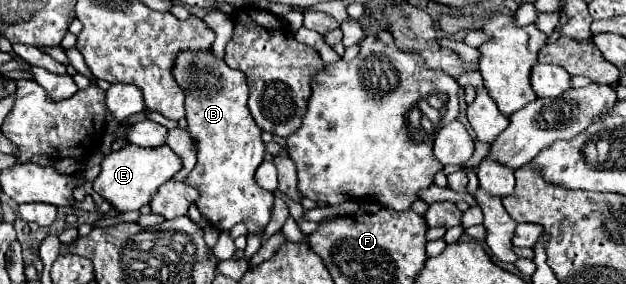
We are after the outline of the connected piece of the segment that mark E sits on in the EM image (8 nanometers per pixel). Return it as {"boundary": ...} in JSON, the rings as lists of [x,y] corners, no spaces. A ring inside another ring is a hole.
{"boundary":[[[127,141],[125,146],[117,152],[109,152],[101,160],[101,174],[93,182],[97,194],[113,204],[113,208],[121,212],[139,210],[141,206],[149,204],[153,194],[159,190],[161,184],[173,178],[175,172],[183,168],[181,158],[169,146],[155,146],[155,148],[141,148],[137,144]]]}

